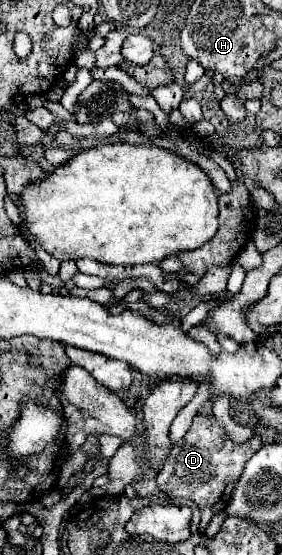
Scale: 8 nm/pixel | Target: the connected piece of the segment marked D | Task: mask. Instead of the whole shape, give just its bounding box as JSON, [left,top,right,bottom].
[156,415,262,533]

